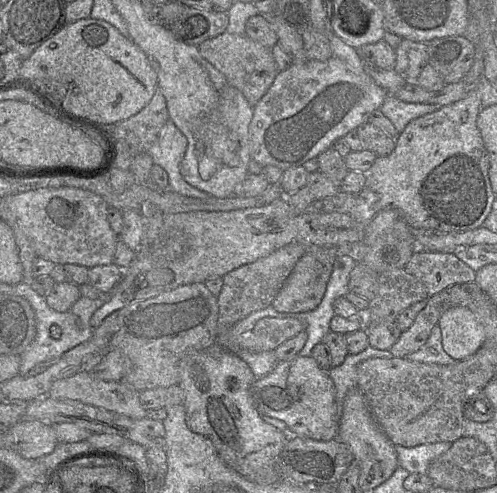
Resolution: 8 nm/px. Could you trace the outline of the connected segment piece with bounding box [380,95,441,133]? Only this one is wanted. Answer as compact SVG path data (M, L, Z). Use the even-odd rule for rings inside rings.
M387 95L380 110L401 133L407 124L423 115L432 113L441 108L438 104L408 103L399 100L394 95Z

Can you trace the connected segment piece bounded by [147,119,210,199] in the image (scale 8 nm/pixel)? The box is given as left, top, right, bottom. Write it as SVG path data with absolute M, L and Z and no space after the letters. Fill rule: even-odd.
M169 119L147 153L151 156L154 165L162 167L167 172L170 190L183 196L206 199L210 197L209 194L191 186L181 175L180 163L187 144L186 137Z

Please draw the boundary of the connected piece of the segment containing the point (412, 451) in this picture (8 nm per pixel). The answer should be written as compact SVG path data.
M437 442L407 448L395 446L399 467L410 474L427 474L432 461L445 453L452 446L451 442Z

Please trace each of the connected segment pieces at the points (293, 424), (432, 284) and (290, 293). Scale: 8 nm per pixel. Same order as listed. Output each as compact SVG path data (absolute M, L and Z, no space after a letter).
M297 355L286 361L279 361L270 373L256 379L251 386L251 398L259 414L284 422L289 436L319 441L338 438L340 418L335 394L332 379L311 356Z
M416 250L404 269L424 286L429 297L455 284L474 282L476 277L476 272L454 253Z
M311 247L299 259L285 284L274 298L272 307L279 313L296 314L315 310L321 303L329 282L337 251L328 247Z

